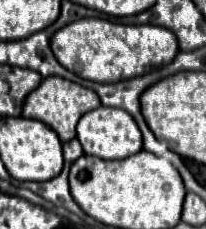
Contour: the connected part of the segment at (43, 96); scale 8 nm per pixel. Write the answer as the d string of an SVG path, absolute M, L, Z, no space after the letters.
M48 76L42 80L42 84L34 92L30 92L26 96L22 116L44 122L60 136L62 142L68 142L68 140L76 138L76 124L78 124L80 116L98 106L100 106L100 98L94 90L88 90L88 88L84 88L76 82L70 82L66 78L60 78L60 76Z

